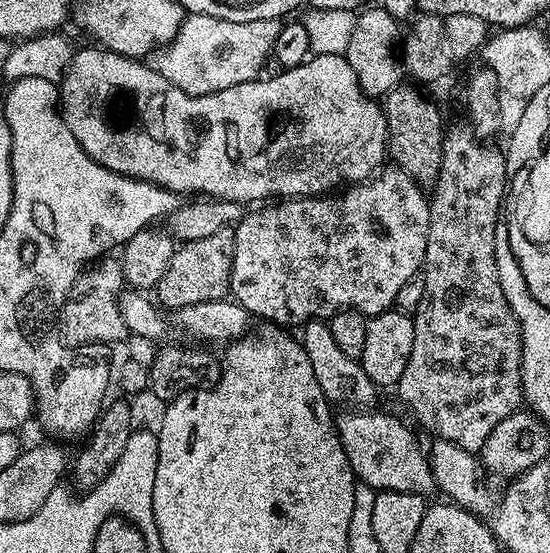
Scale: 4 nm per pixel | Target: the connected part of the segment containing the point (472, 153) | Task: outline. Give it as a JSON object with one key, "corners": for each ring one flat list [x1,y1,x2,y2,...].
{"corners":[[464,125,445,134,441,168,430,187,430,229,422,268,424,292,412,320,414,349,410,349,410,361,406,361,406,369,394,388,409,413,426,430,437,431,439,438,473,453,484,448,486,437,494,433,498,421,506,421,506,417,521,410,524,397,520,384,520,323,506,301,506,293,502,293,496,264,496,224,508,186,508,160,501,148,499,151,487,145]]}

